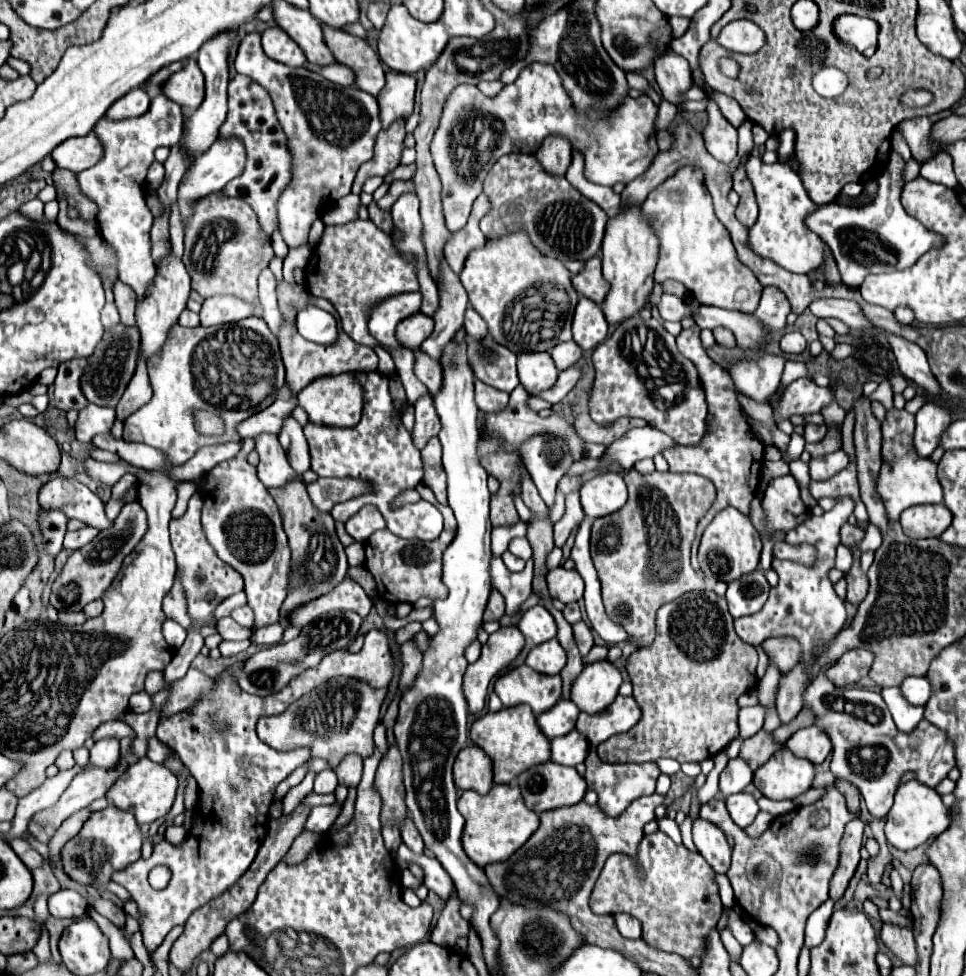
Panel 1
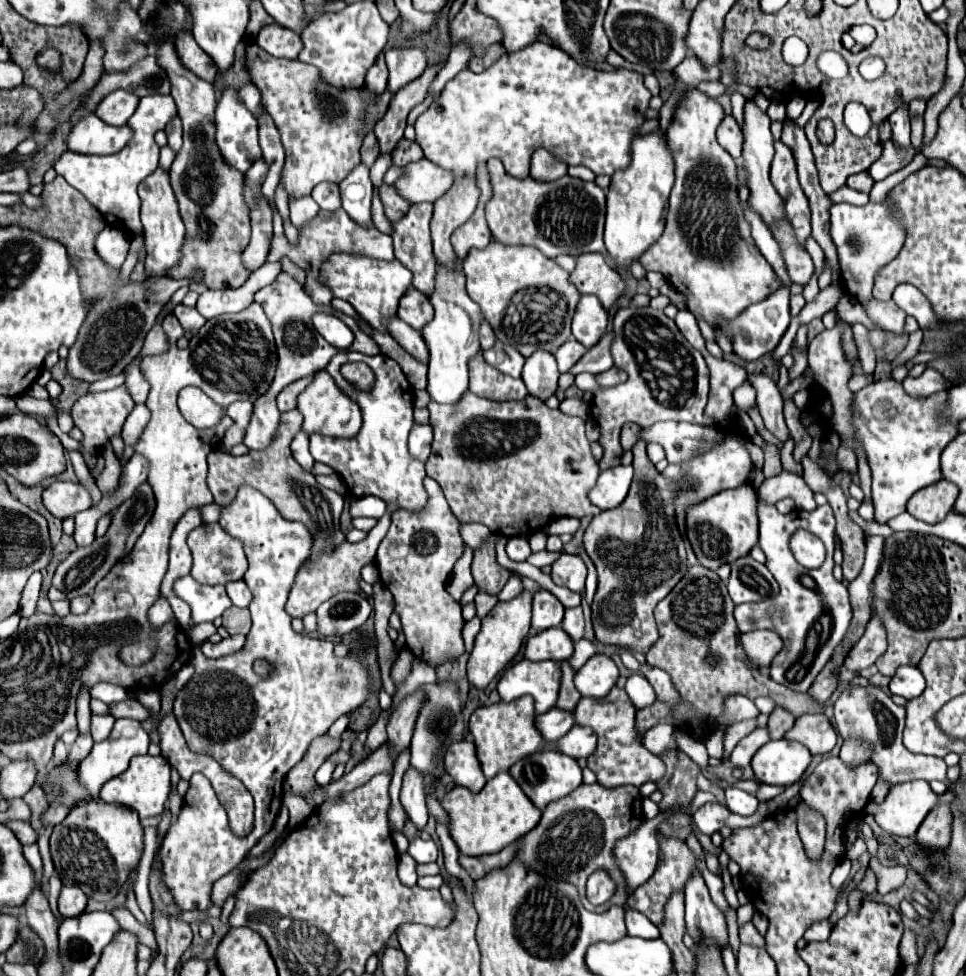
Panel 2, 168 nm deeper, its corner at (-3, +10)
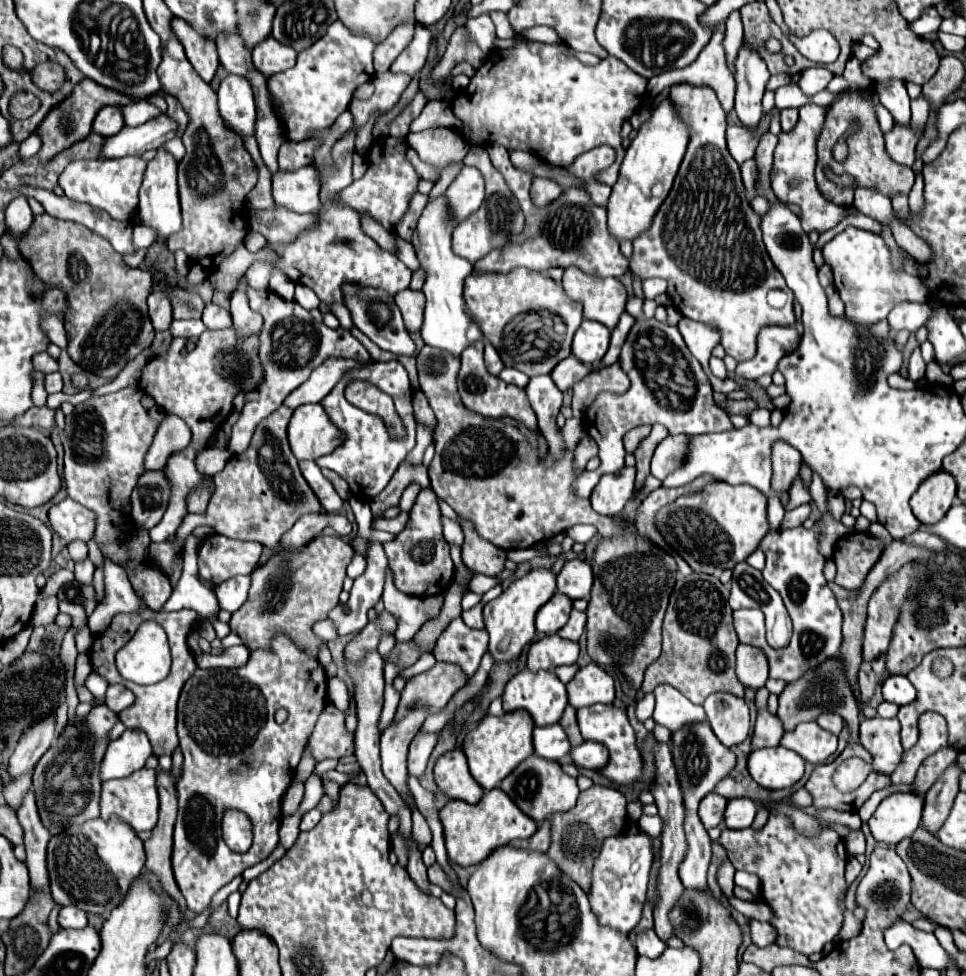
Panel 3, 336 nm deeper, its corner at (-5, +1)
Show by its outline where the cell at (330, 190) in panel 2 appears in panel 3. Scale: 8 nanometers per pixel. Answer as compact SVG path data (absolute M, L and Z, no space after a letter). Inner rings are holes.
M376 138L368 154L368 172L362 180L352 182L352 186L338 192L338 200L359 213L367 213L376 218L386 230L394 230L396 222L404 216L410 196L416 192L420 176L406 160L406 140L404 138Z

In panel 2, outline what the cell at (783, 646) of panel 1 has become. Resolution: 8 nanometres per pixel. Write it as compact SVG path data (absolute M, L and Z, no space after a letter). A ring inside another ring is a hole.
M752 631L742 633L740 643L748 655L748 661L754 667L768 667L774 659L774 655L780 651L782 641L778 633L774 631Z

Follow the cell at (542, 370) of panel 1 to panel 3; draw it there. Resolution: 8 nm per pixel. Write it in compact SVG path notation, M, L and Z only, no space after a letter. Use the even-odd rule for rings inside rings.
M534 376L526 386L530 404L538 416L538 428L548 440L552 454L562 454L562 436L558 434L556 416L562 406L562 392L556 388L550 376Z

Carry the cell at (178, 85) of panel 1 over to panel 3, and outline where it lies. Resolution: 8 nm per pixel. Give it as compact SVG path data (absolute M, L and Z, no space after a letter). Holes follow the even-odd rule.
M182 18L172 20L172 30L178 36L178 40L182 42L186 56L188 56L190 64L194 66L194 70L198 72L198 76L210 84L220 66L216 44L206 42L206 38L198 38L194 28L188 22L182 22Z

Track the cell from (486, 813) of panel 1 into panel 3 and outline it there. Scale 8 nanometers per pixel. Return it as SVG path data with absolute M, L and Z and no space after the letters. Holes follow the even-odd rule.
M500 788L486 792L478 804L450 800L440 810L440 820L444 826L448 858L460 866L476 866L484 862L496 848L506 846L512 840L530 838L530 834L538 830L538 824L522 814L522 810L518 810L518 806L514 806L514 802Z

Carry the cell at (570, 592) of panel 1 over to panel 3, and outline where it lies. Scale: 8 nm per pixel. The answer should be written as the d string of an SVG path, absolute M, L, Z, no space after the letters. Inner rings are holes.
M568 560L558 574L558 592L566 594L568 598L590 598L592 588L592 568L584 560Z

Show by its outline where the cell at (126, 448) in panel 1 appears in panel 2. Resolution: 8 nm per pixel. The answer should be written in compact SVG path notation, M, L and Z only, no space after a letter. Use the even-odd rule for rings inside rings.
M106 445L102 449L102 457L106 459L106 467L104 467L102 475L96 477L96 485L100 487L103 495L108 495L116 491L116 483L120 479L120 465L118 465L118 459L110 445Z

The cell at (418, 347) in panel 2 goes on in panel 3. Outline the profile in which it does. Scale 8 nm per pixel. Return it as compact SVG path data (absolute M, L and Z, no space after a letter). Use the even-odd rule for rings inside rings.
M346 286L346 308L352 314L354 326L358 326L382 350L388 350L392 354L416 356L416 344L410 338L406 326L402 322L400 310L394 304L394 296L386 294L384 290L362 290L362 294L358 294L358 286Z

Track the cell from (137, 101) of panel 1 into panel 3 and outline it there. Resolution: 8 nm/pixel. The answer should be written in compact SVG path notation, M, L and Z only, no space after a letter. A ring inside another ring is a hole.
M106 106L102 108L96 118L94 118L94 126L92 130L96 134L102 134L104 138L118 134L124 128L124 118L122 118L122 110L118 106Z

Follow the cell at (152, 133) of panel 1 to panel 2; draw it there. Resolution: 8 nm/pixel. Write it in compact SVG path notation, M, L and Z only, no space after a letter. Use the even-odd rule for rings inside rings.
M148 95L140 99L136 113L128 119L134 131L132 141L112 155L84 155L66 151L54 165L56 173L62 175L74 189L78 189L108 221L108 225L126 231L128 235L142 235L140 223L140 197L136 193L138 183L146 179L158 167L160 147L154 143L154 133L164 129L166 123L176 115L176 105L172 95Z

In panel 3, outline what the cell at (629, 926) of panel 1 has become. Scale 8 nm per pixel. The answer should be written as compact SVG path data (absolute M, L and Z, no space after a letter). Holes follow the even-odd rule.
M640 930L636 934L636 950L640 956L658 958L658 954L662 954L664 948L666 948L666 944L656 936L654 930Z

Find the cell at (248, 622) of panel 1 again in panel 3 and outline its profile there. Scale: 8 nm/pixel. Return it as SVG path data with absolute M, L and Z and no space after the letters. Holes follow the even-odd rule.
M250 576L230 578L230 582L222 582L222 586L216 588L216 596L222 610L228 612L240 610L242 604L248 600L248 590L250 590Z

